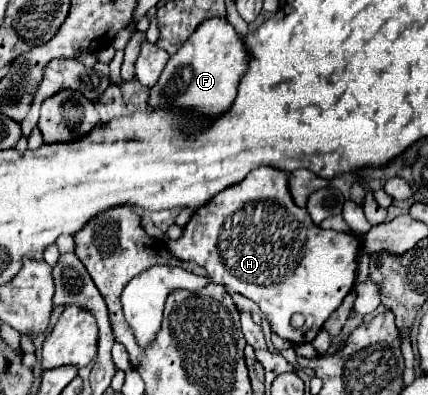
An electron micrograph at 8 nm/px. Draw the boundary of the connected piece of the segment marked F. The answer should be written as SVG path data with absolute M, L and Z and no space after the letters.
M211 17L209 21L203 21L193 37L189 37L189 41L185 41L185 45L169 59L157 85L151 87L149 105L197 109L197 113L217 117L217 113L229 109L247 67L249 49L245 49L245 37L235 31L227 17Z

